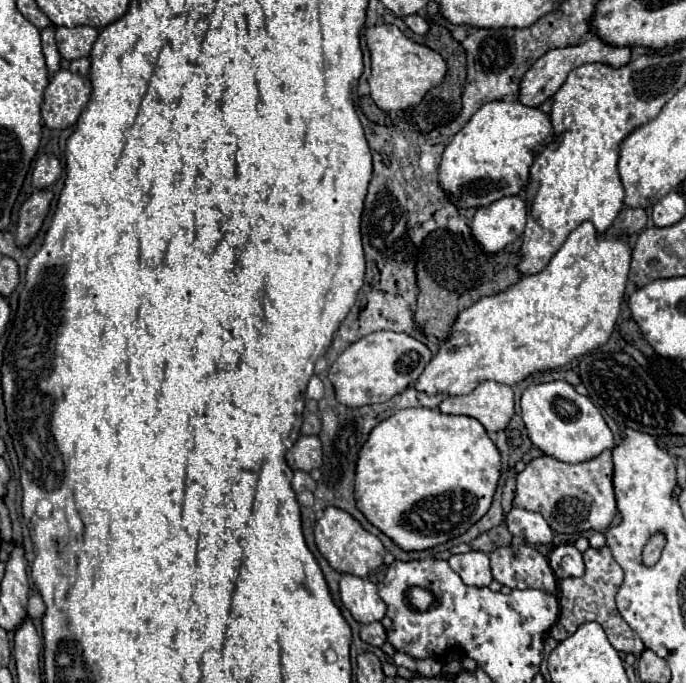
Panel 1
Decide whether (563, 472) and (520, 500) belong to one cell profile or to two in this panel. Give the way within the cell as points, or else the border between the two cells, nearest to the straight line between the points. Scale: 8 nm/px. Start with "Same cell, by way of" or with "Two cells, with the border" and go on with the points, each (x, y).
Same cell, by way of (564, 480), (551, 501), (545, 501), (527, 491)

